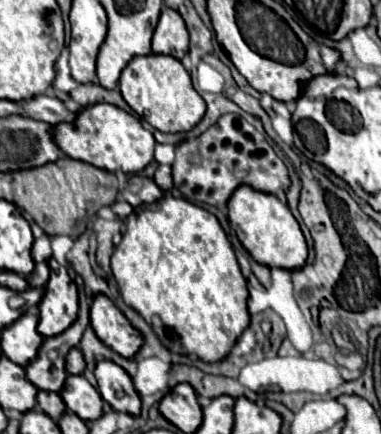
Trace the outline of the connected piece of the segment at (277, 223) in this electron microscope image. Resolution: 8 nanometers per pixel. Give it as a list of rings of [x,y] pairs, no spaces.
[[[236,189],[228,205],[230,225],[236,231],[242,247],[252,255],[252,259],[266,267],[280,267],[286,271],[302,269],[308,259],[308,245],[302,229],[290,209],[278,199],[264,193],[254,193],[254,189]]]

